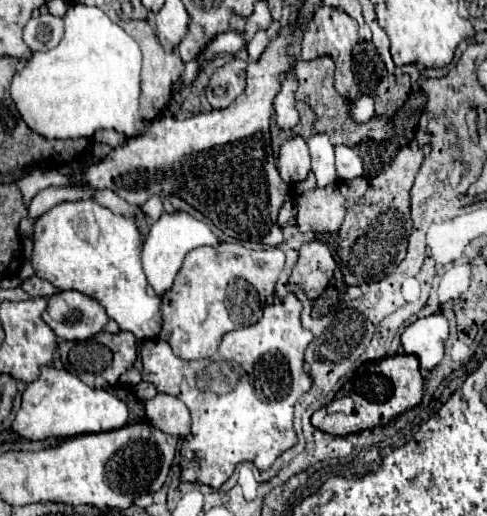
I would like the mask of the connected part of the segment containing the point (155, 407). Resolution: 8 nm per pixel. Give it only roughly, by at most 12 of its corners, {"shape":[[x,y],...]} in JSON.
{"shape":[[169,394],[145,402],[149,422],[165,434],[185,436],[187,406]]}

